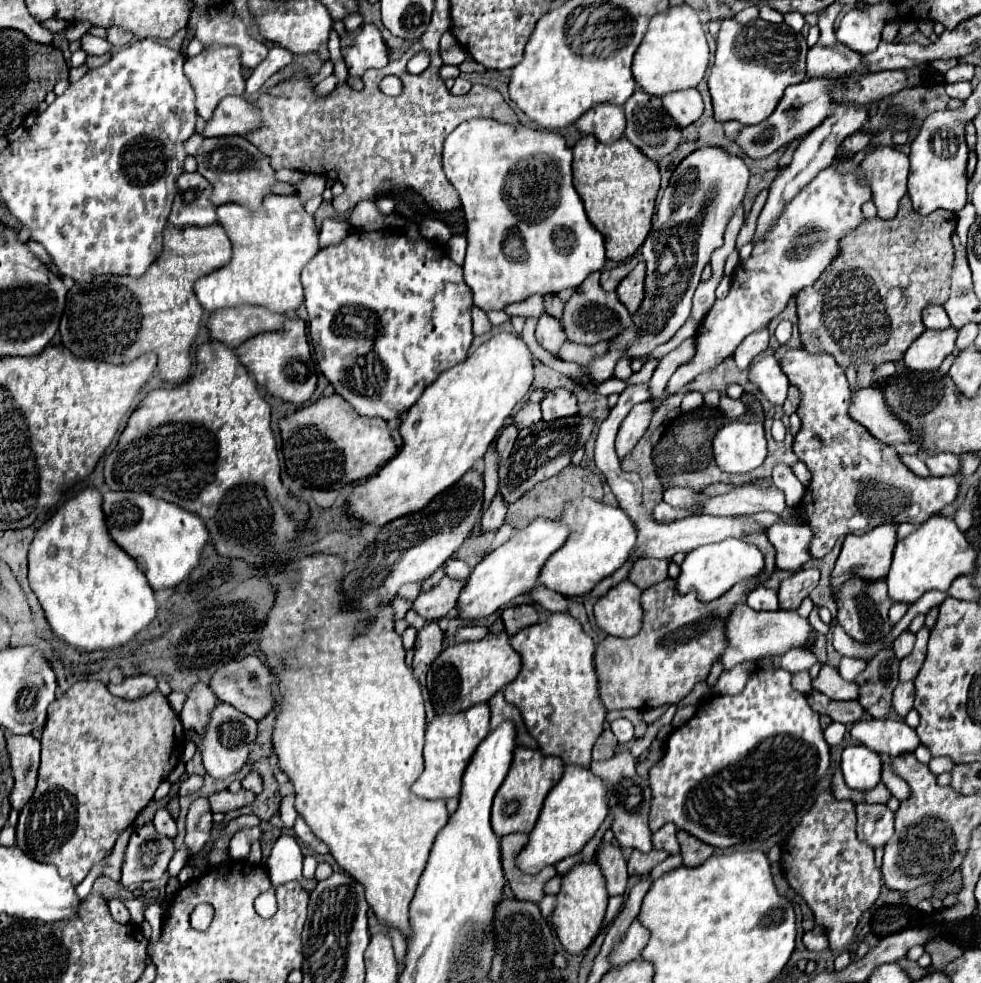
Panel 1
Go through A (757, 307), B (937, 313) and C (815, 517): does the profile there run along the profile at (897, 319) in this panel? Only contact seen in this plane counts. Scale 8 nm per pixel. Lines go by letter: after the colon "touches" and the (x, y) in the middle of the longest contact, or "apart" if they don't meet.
A: touches (832, 260)
B: touches (922, 310)
C: touches (826, 353)

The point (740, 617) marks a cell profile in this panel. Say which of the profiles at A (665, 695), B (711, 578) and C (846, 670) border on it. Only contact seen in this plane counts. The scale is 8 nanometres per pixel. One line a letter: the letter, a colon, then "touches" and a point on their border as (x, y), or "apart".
A: touches (725, 628)
B: apart
C: apart

